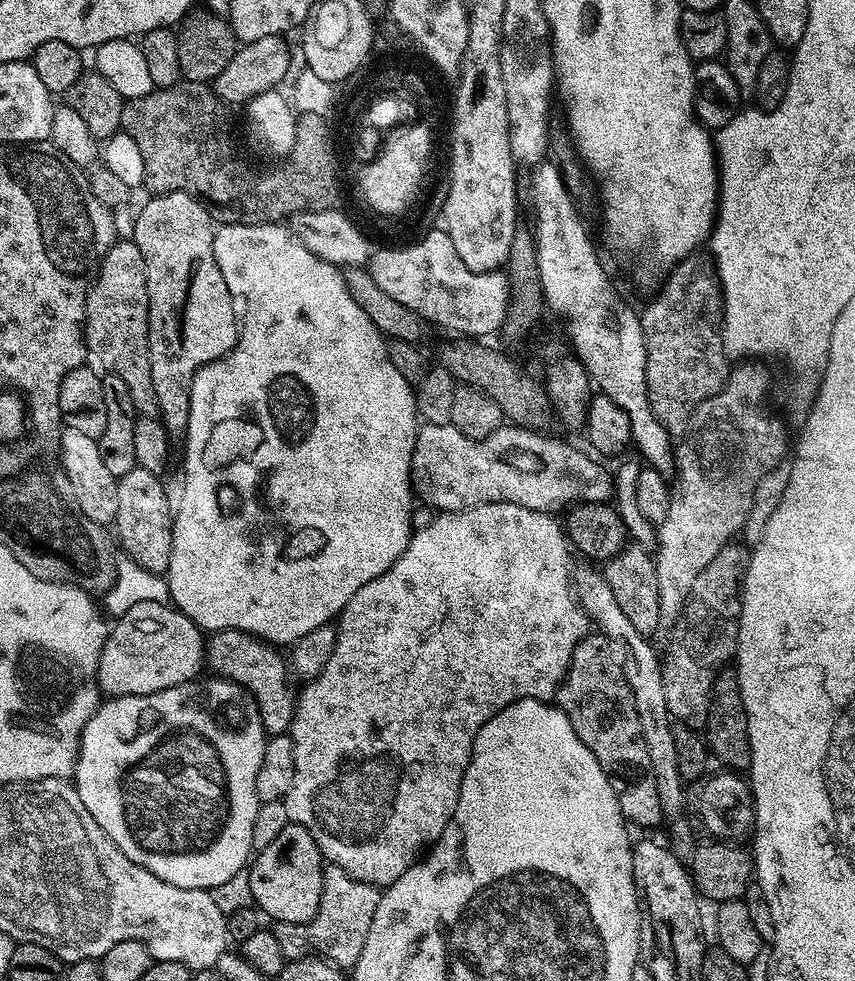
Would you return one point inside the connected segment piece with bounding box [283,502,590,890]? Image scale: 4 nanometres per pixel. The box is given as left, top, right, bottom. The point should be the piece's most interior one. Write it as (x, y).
(480, 610)

